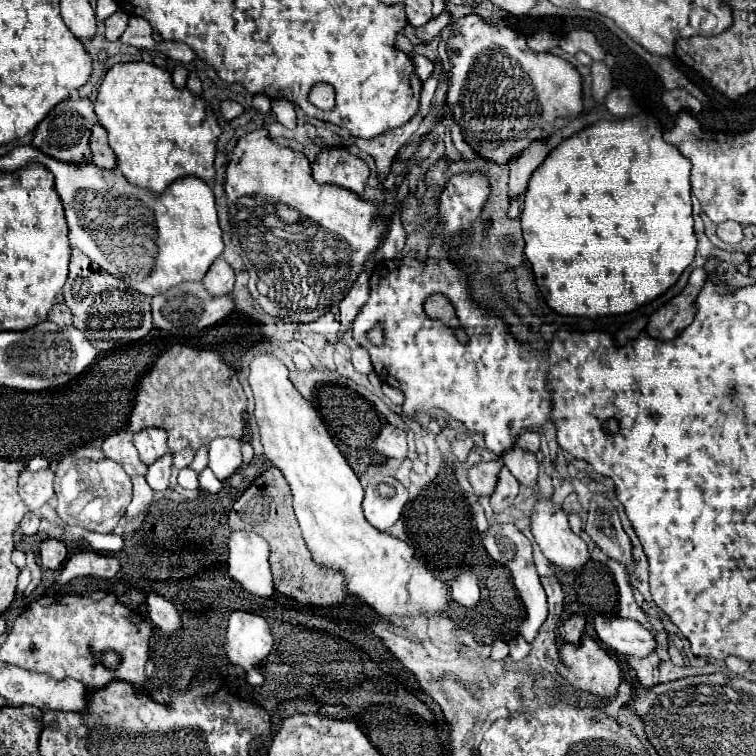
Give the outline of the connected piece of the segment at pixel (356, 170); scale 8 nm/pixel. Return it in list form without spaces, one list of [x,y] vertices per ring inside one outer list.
[[[325,148],[317,154],[315,162],[311,164],[315,182],[321,184],[337,184],[347,190],[353,190],[355,194],[363,194],[365,182],[369,178],[367,164],[347,152],[345,148]]]

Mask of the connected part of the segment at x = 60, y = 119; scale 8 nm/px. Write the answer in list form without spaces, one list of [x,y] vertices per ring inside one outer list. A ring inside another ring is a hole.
[[[67,98],[67,100],[59,102],[45,116],[45,120],[37,126],[33,146],[39,152],[43,152],[55,160],[61,160],[61,162],[69,162],[69,164],[83,164],[85,160],[91,162],[89,136],[91,136],[93,124],[97,124],[97,114],[93,110],[93,102],[89,98],[77,98],[77,100]]]

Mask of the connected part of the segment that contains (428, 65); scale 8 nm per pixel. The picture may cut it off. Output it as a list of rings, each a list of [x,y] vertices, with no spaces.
[[[417,56],[417,64],[415,64],[415,72],[417,72],[417,76],[425,82],[429,76],[431,76],[431,72],[433,72],[433,62],[431,60],[427,60],[427,58],[423,58],[423,56]]]

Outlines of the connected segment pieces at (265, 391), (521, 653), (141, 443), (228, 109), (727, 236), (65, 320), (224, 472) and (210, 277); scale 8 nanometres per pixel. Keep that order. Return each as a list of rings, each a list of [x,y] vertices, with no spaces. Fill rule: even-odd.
[[[263,354],[261,358],[251,360],[251,372],[249,372],[249,384],[255,396],[255,420],[259,426],[259,438],[265,450],[265,456],[277,466],[285,480],[291,486],[293,492],[293,508],[303,532],[303,538],[307,542],[307,548],[311,550],[313,558],[321,566],[337,568],[343,572],[347,580],[347,590],[367,602],[373,610],[381,612],[383,616],[419,616],[419,614],[443,614],[449,606],[449,588],[445,582],[441,582],[433,572],[425,568],[425,562],[415,556],[413,546],[405,544],[403,540],[389,536],[385,532],[379,532],[373,528],[365,516],[363,516],[363,488],[347,460],[341,456],[339,448],[333,444],[325,424],[321,422],[317,410],[313,404],[309,404],[297,388],[293,388],[293,382],[289,380],[287,366],[275,358],[273,354]]]
[[[517,636],[517,638],[513,638],[513,640],[509,642],[509,648],[511,648],[511,652],[509,652],[511,660],[523,660],[523,658],[529,654],[531,644],[529,644],[525,638]]]
[[[147,428],[147,430],[133,434],[133,444],[139,452],[141,462],[147,466],[169,452],[167,434],[165,434],[165,430],[159,430],[159,428]]]
[[[231,100],[221,102],[221,114],[225,116],[225,120],[233,120],[239,114],[243,114],[243,106],[239,102],[231,102]]]
[[[737,222],[717,224],[717,236],[727,244],[739,244],[743,240],[743,226]]]
[[[65,302],[63,304],[55,304],[53,306],[53,310],[49,312],[49,316],[47,316],[47,320],[51,320],[51,322],[55,322],[55,324],[59,324],[59,326],[69,326],[71,324],[71,312],[69,312],[69,308],[65,306]]]
[[[215,438],[209,446],[208,466],[220,481],[241,466],[241,442],[235,438]]]
[[[217,258],[211,268],[207,270],[205,278],[203,278],[203,286],[213,294],[213,296],[225,296],[233,292],[233,282],[235,282],[235,274],[233,268],[229,268],[229,264],[223,258]]]

